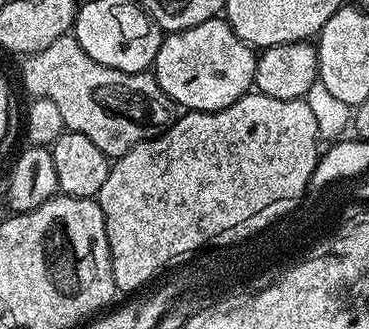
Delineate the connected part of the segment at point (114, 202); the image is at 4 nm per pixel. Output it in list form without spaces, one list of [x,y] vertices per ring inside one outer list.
[[[250,91],[235,103],[231,103],[231,107],[220,109],[214,113],[182,112],[173,124],[164,129],[159,136],[131,147],[131,151],[116,158],[110,164],[107,180],[104,181],[95,200],[97,206],[103,211],[103,219],[107,227],[107,243],[111,251],[111,271],[118,294],[126,295],[132,289],[133,284],[140,283],[140,281],[147,283],[154,280],[158,276],[155,266],[161,265],[161,261],[169,261],[169,257],[173,257],[173,253],[181,253],[181,249],[189,249],[196,254],[198,250],[205,247],[205,237],[209,237],[209,233],[217,233],[217,229],[225,229],[225,225],[237,225],[237,221],[245,221],[245,217],[249,217],[249,213],[257,213],[257,209],[261,209],[261,205],[265,205],[265,201],[273,201],[274,195],[287,195],[291,199],[303,198],[309,189],[309,181],[313,178],[313,172],[317,166],[319,156],[317,144],[319,144],[319,138],[315,127],[315,115],[311,111],[311,107],[307,107],[304,99],[271,99],[271,95]]]

